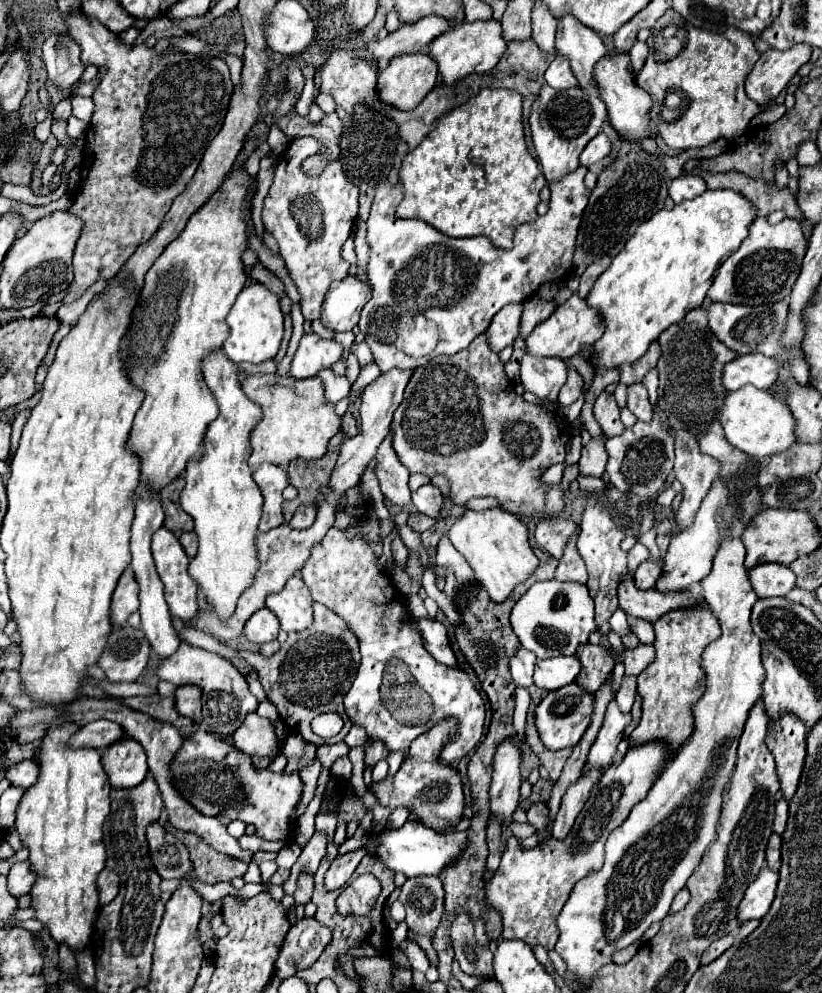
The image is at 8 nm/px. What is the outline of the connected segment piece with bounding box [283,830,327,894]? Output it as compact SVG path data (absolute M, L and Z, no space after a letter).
M315 830L315 834L311 836L309 844L303 848L297 864L291 868L291 878L283 884L287 894L295 892L299 870L307 870L309 874L313 874L315 868L319 868L319 862L321 862L323 854L325 854L325 848L327 848L327 834L323 830Z

